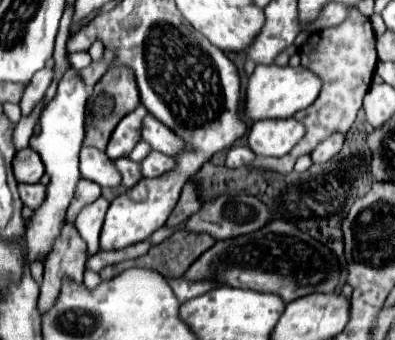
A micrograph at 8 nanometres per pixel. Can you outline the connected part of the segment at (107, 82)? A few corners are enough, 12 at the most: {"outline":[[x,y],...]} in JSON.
{"outline":[[130,67],[96,83],[84,145],[104,151],[114,127],[140,105]]}

